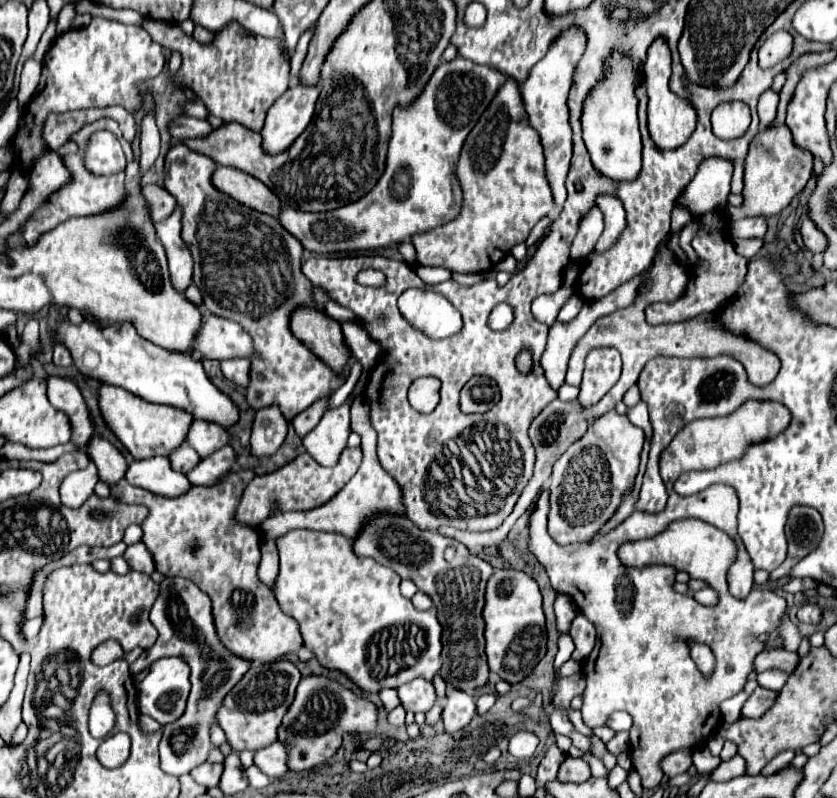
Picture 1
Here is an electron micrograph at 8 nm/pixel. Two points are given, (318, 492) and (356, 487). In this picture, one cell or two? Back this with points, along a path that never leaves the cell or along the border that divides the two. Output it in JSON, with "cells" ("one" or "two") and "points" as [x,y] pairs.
{"cells":"two","points":[[298,511],[311,511],[320,507],[320,505],[329,503],[330,499],[333,499],[345,487],[345,482],[350,481],[357,473],[363,461]]}

